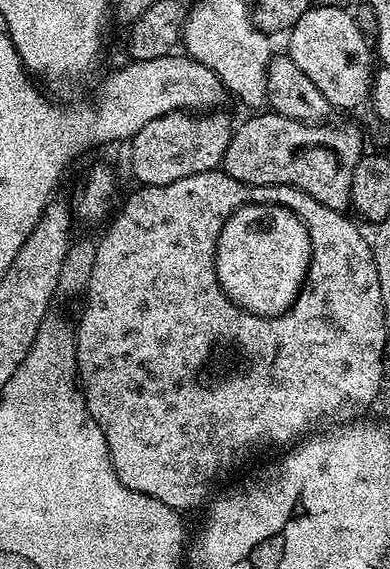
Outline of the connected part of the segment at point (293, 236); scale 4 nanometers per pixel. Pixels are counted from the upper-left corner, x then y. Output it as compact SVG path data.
M248 202L224 223L216 243L216 277L224 293L252 315L273 318L288 312L308 278L313 246L306 224L289 207L269 202Z

